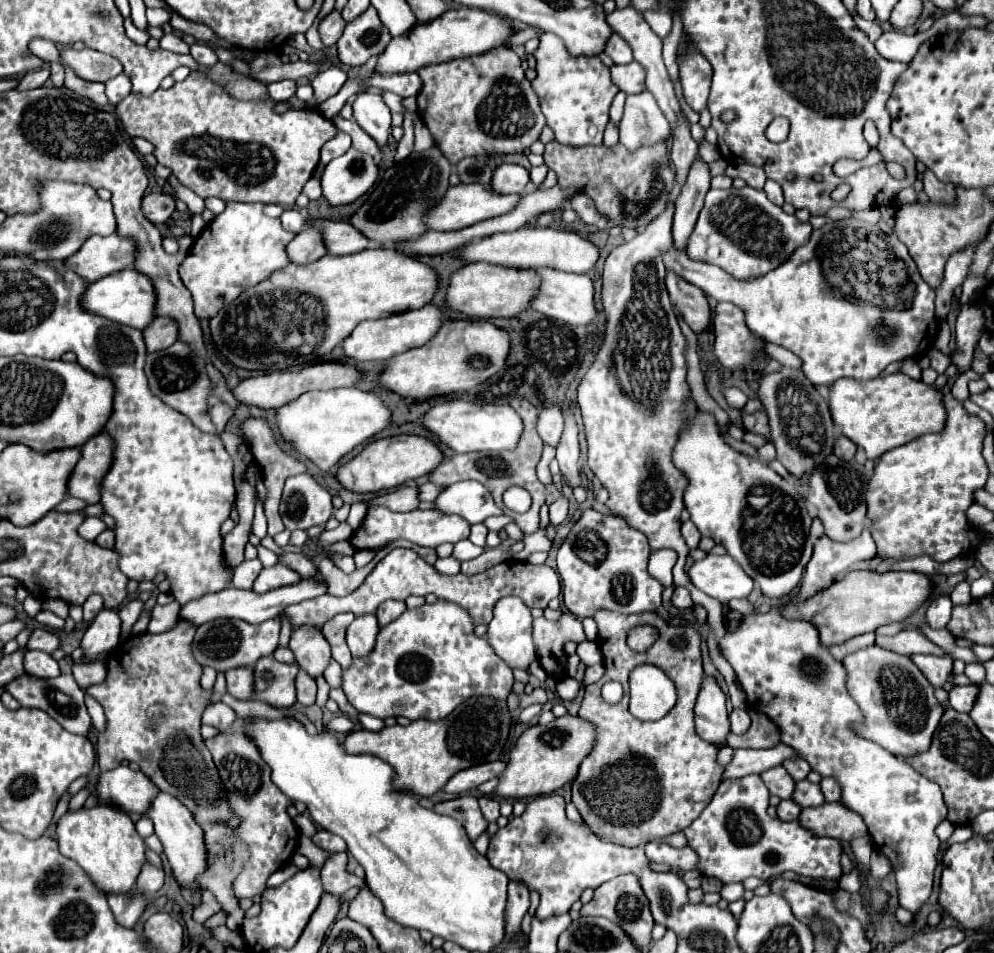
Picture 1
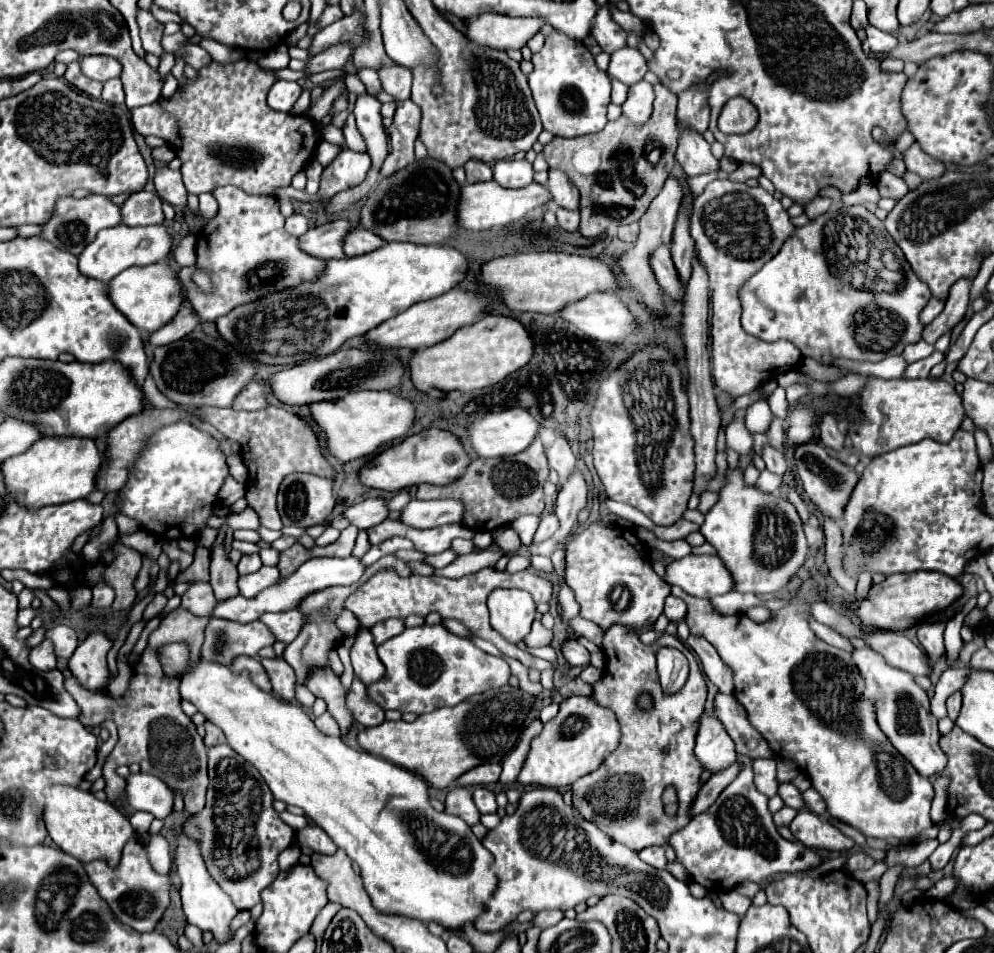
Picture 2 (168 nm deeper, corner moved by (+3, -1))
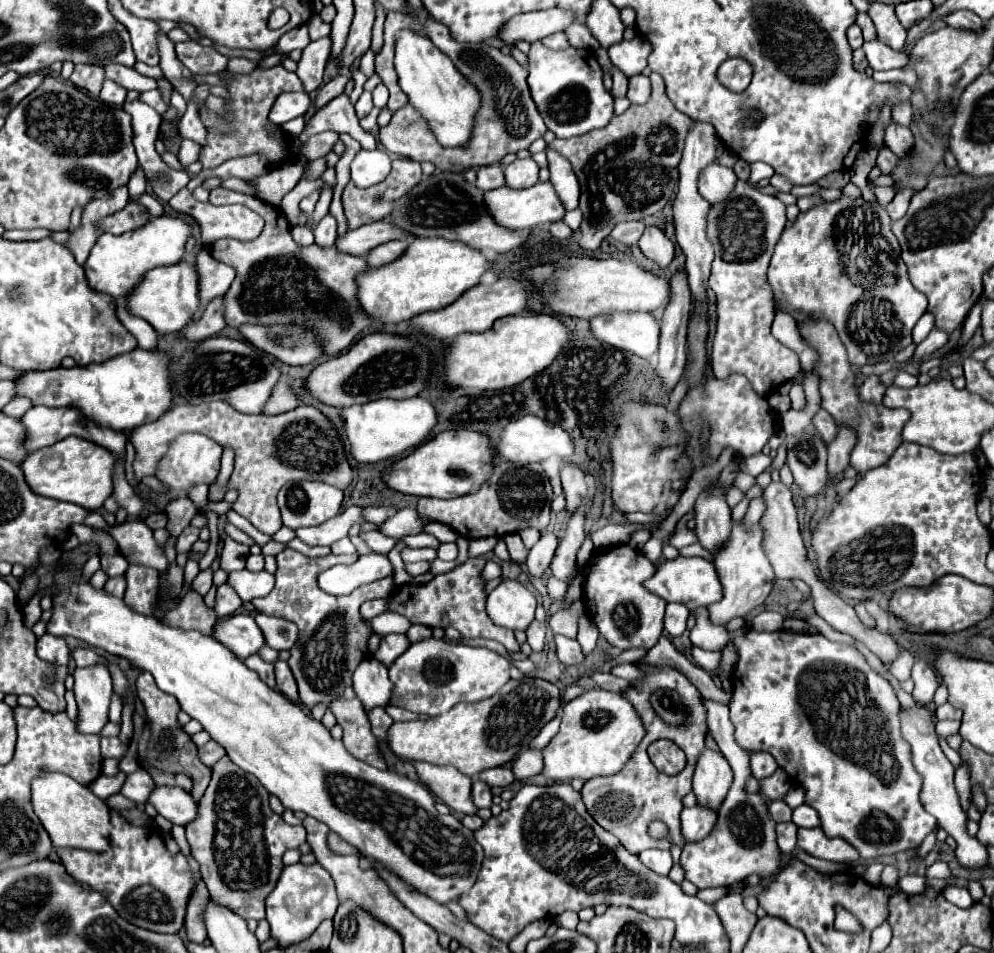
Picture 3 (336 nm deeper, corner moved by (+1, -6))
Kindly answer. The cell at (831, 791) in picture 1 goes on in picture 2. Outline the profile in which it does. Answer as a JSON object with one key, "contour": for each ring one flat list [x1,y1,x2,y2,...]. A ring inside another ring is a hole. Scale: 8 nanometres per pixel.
{"contour":[[813,788,805,790,805,792,803,792,803,798,805,798,805,804,809,806,809,808,807,808,809,812,813,812,813,814,817,814,817,816,823,816,823,814,827,812,825,800,823,800,823,798,813,790]]}

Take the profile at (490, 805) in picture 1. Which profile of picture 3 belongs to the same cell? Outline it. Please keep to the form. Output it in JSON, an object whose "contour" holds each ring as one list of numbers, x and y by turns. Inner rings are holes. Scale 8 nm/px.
{"contour":[[479,779,473,781,471,795,473,795,473,803,477,807,491,807,493,805,493,801,491,801,491,787,487,783,479,781]]}

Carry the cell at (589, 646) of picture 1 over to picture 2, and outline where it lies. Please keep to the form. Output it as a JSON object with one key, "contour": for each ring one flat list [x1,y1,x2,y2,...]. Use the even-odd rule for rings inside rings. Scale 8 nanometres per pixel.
{"contour":[[575,640,563,644,563,656,567,658,567,662,571,666,587,666,591,660,591,654,581,644,577,644]]}

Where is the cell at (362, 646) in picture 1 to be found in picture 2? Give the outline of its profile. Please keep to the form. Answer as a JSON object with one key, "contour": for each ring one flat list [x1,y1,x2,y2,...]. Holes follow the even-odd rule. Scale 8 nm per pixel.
{"contour":[[359,628,357,636,355,636,355,642,351,646,351,662,353,662,355,676,359,676,363,684,379,680,385,672,385,666,379,660,375,648,377,646,373,642,371,632,367,628]]}

